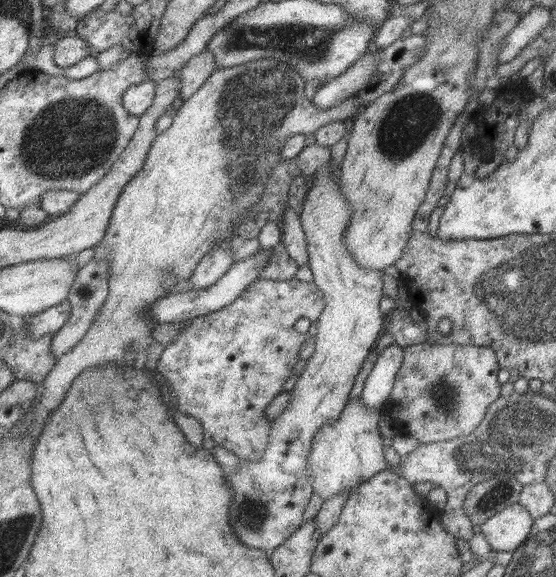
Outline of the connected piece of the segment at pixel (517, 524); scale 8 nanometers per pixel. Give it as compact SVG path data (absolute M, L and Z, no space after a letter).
M514 502L481 523L480 533L492 550L511 552L524 541L533 521L529 513Z

